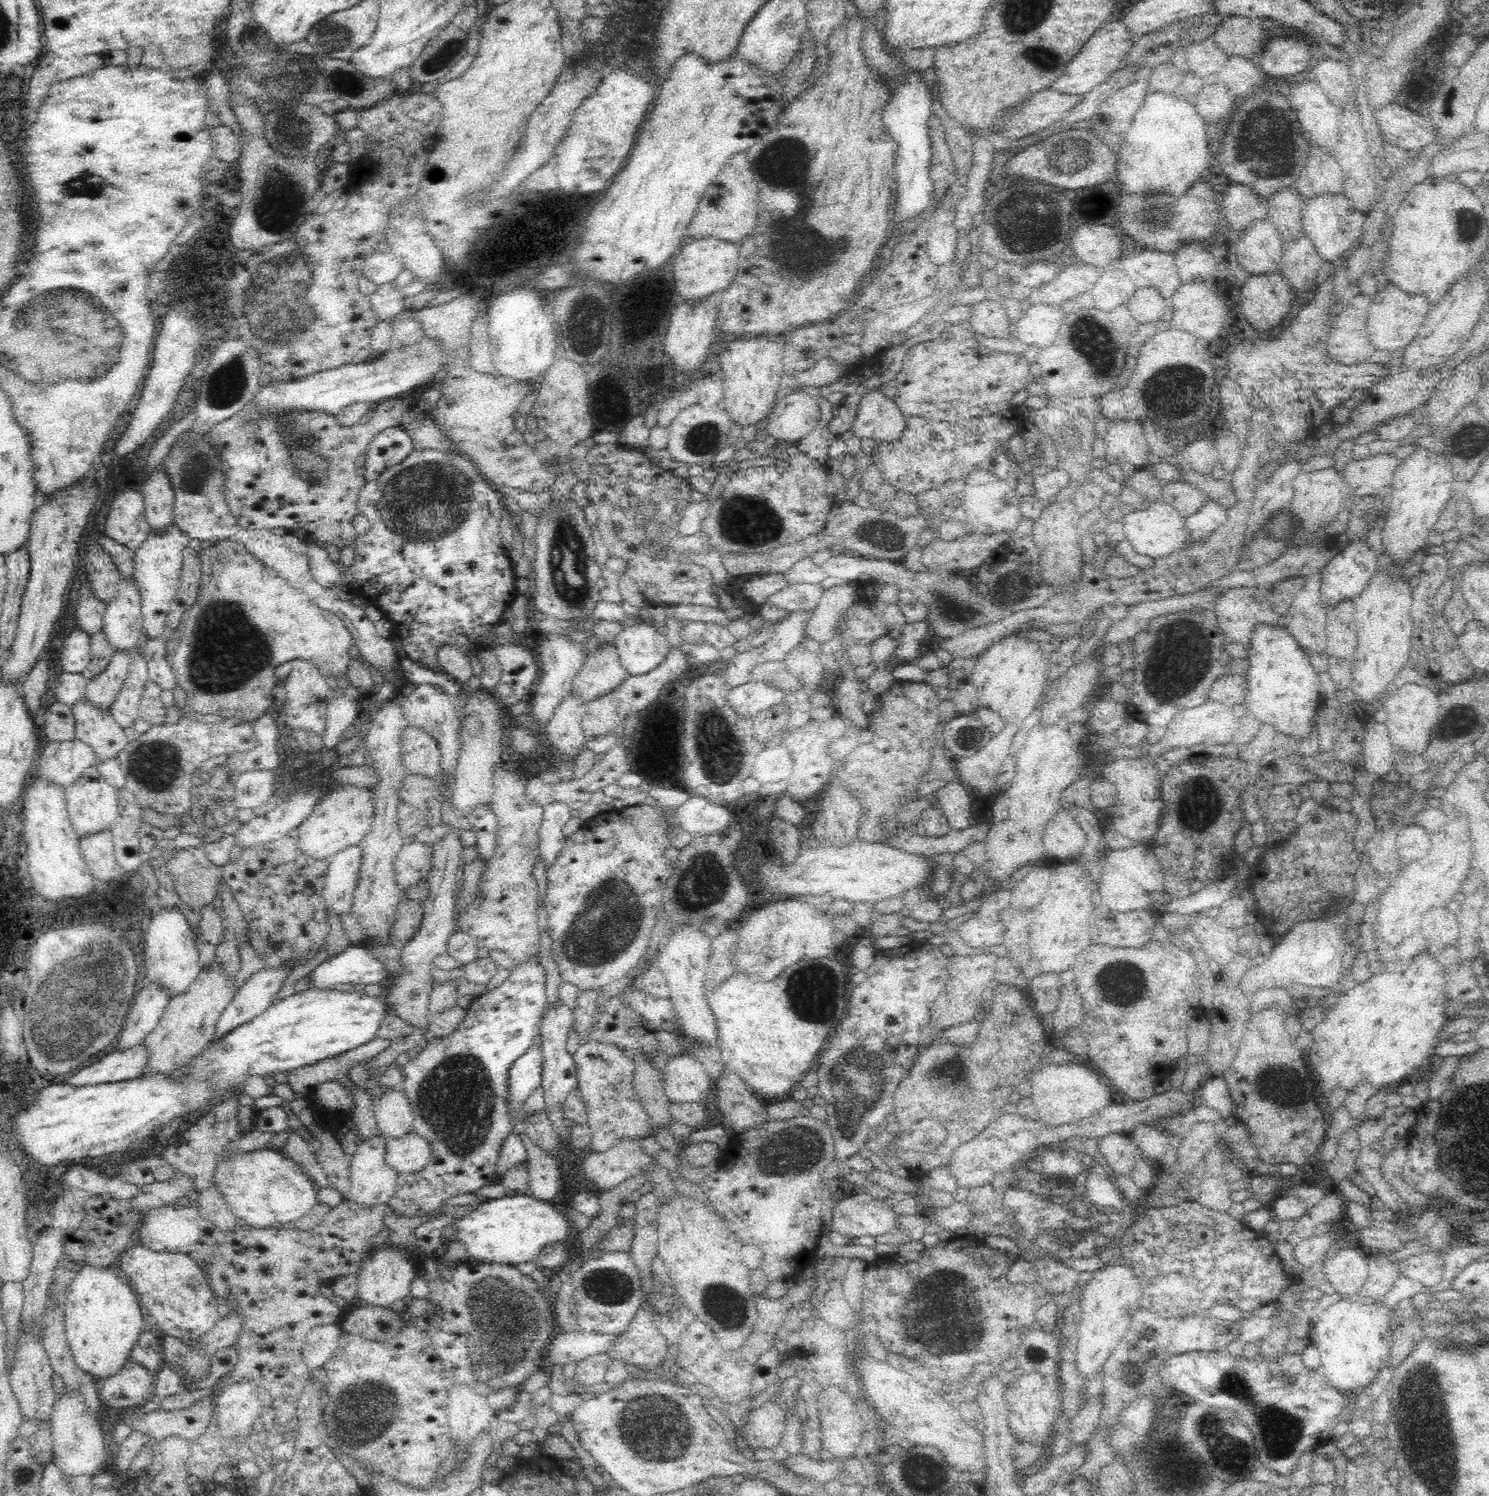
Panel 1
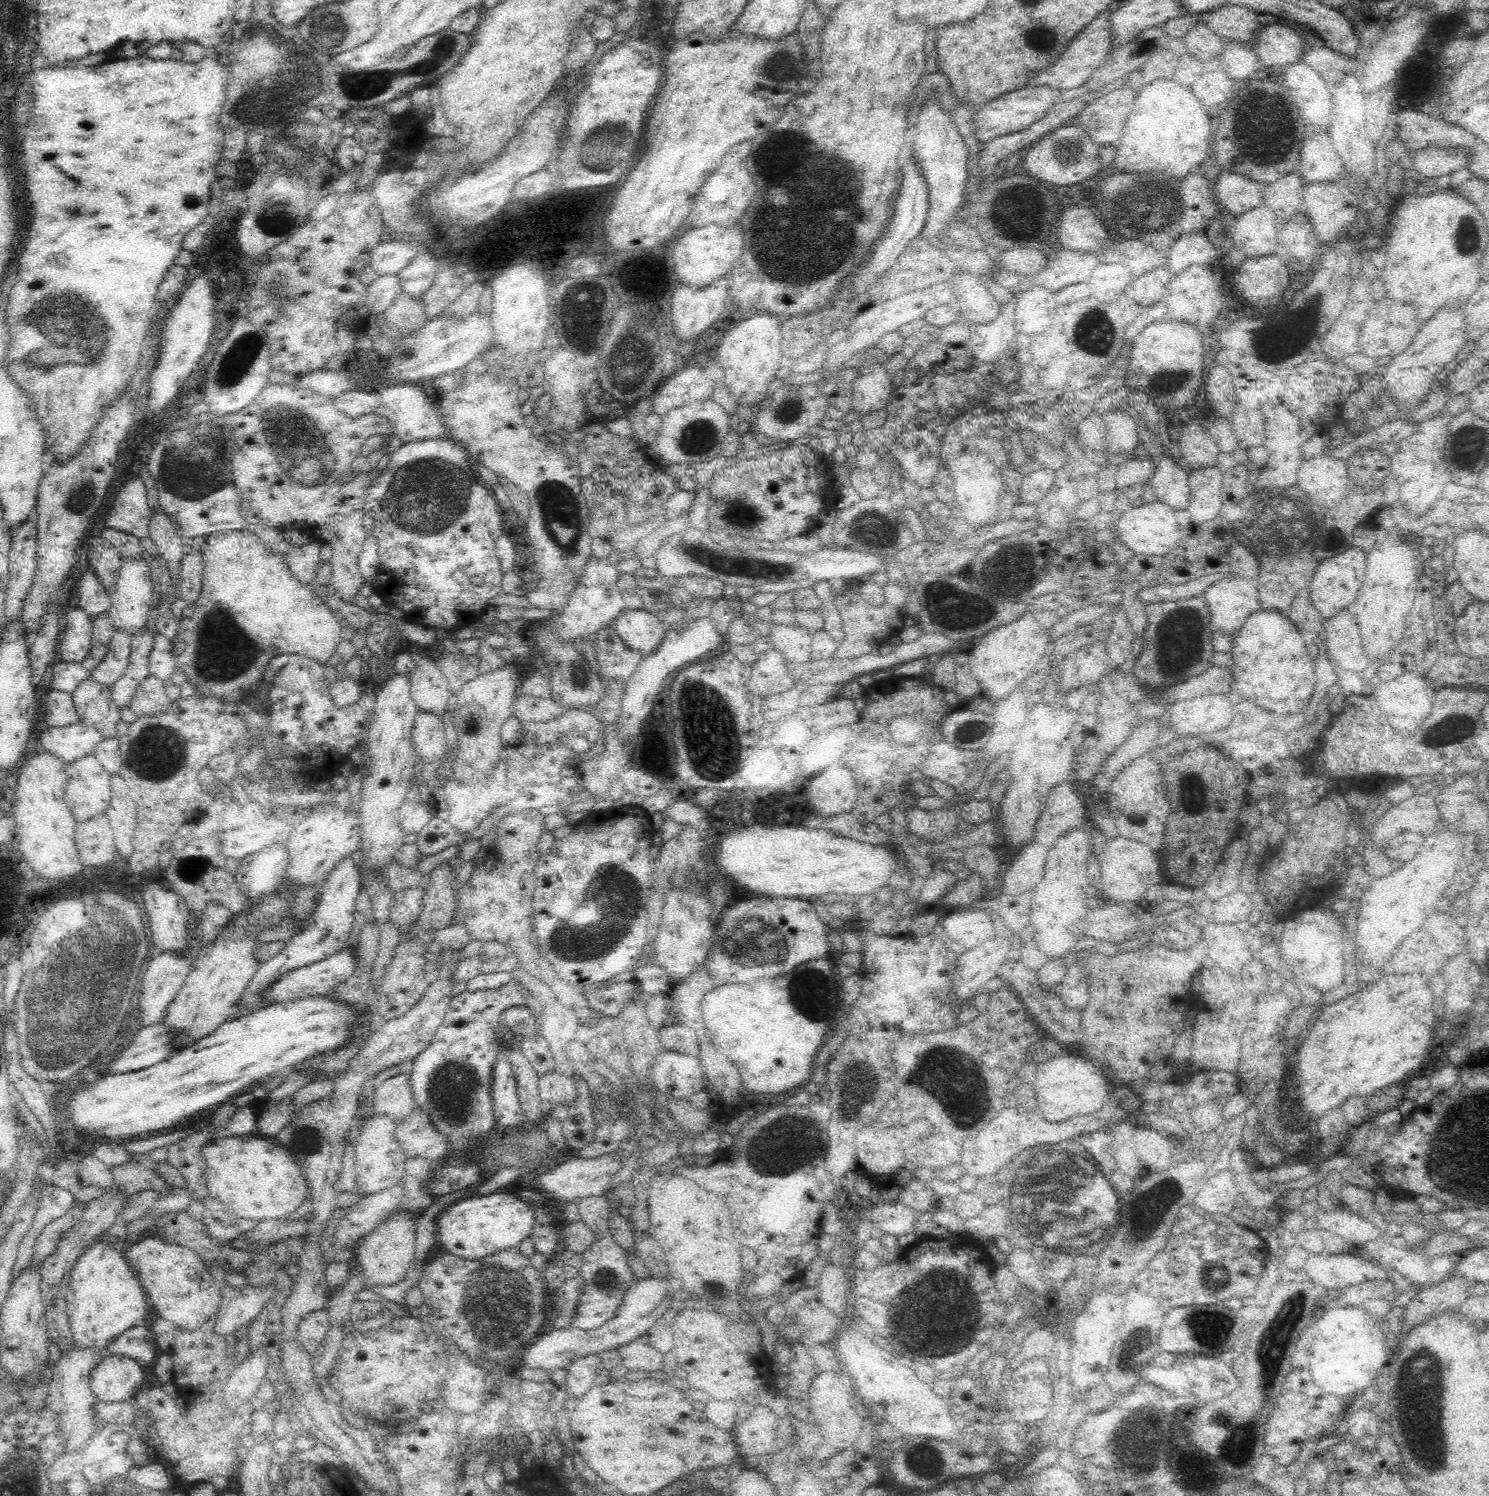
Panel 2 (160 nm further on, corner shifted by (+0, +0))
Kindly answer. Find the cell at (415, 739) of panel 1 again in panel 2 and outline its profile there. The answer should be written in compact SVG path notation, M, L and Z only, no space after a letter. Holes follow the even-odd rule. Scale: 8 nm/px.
M419 712L413 727L413 742L418 758L430 764L449 752L451 743L446 740L444 722L436 713Z

